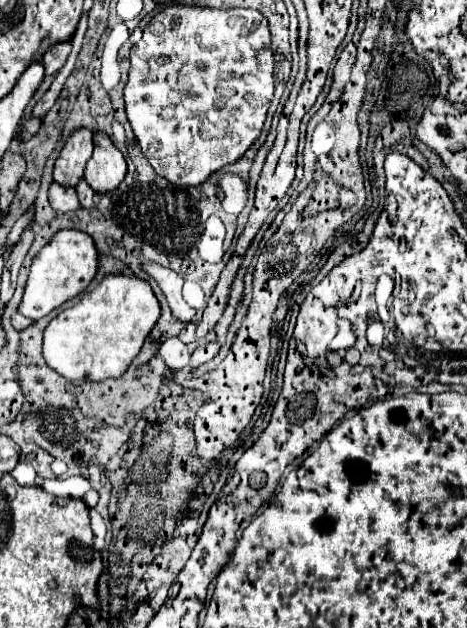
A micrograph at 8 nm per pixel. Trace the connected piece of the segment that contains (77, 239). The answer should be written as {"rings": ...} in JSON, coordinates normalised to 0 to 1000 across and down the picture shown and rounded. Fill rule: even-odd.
{"rings":[[[161,365],[122,368],[66,419],[49,476],[41,486],[41,498],[79,511],[79,508],[105,502],[118,489],[126,489],[139,479],[178,467],[186,460],[186,454],[195,451],[195,444],[203,441],[208,409],[212,409],[212,403],[203,396],[199,381],[191,381],[191,374],[182,374],[178,368],[161,368]]]}

